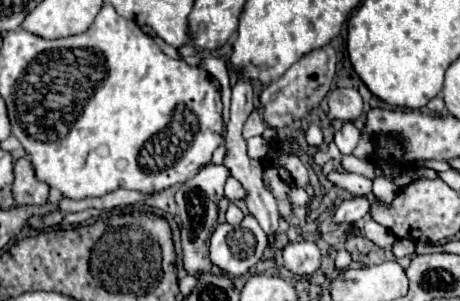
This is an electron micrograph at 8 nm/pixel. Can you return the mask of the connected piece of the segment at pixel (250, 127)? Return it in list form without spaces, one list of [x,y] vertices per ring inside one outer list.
[[[254,110],[254,112],[248,116],[242,134],[244,134],[244,138],[252,138],[252,136],[262,136],[262,132],[264,132],[264,124],[262,124],[258,112]]]

